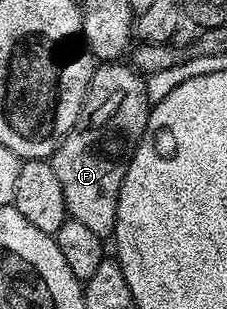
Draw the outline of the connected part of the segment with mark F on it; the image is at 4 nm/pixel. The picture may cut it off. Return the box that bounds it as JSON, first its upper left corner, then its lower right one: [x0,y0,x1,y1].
[52,62,151,238]

